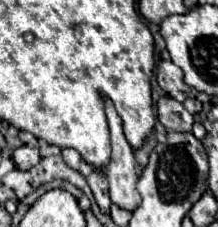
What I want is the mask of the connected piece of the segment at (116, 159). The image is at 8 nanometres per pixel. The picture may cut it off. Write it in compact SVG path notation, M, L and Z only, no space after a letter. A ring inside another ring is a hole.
M111 102L105 104L105 114L109 120L109 130L111 130L111 162L109 166L103 168L109 188L111 188L111 200L119 204L121 208L135 210L137 204L141 202L141 196L137 192L137 162L133 148L129 146L125 134L123 134L123 120L119 118L117 110L113 108Z

